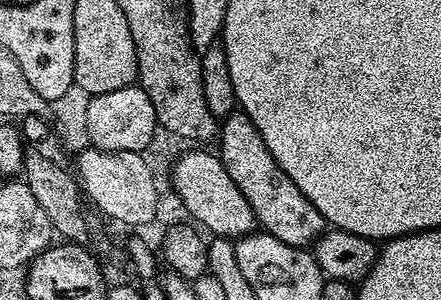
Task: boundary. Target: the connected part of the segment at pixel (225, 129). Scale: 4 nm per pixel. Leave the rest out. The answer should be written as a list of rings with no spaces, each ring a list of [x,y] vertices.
[[[233,111],[230,116],[223,118],[218,125],[218,156],[226,167],[230,179],[242,195],[246,195],[246,203],[250,203],[250,211],[254,211],[256,225],[274,239],[282,239],[282,243],[297,247],[308,247],[320,238],[326,229],[324,217],[298,191],[294,179],[286,175],[284,168],[270,155],[270,147],[262,139],[258,127],[246,116],[243,111]]]

